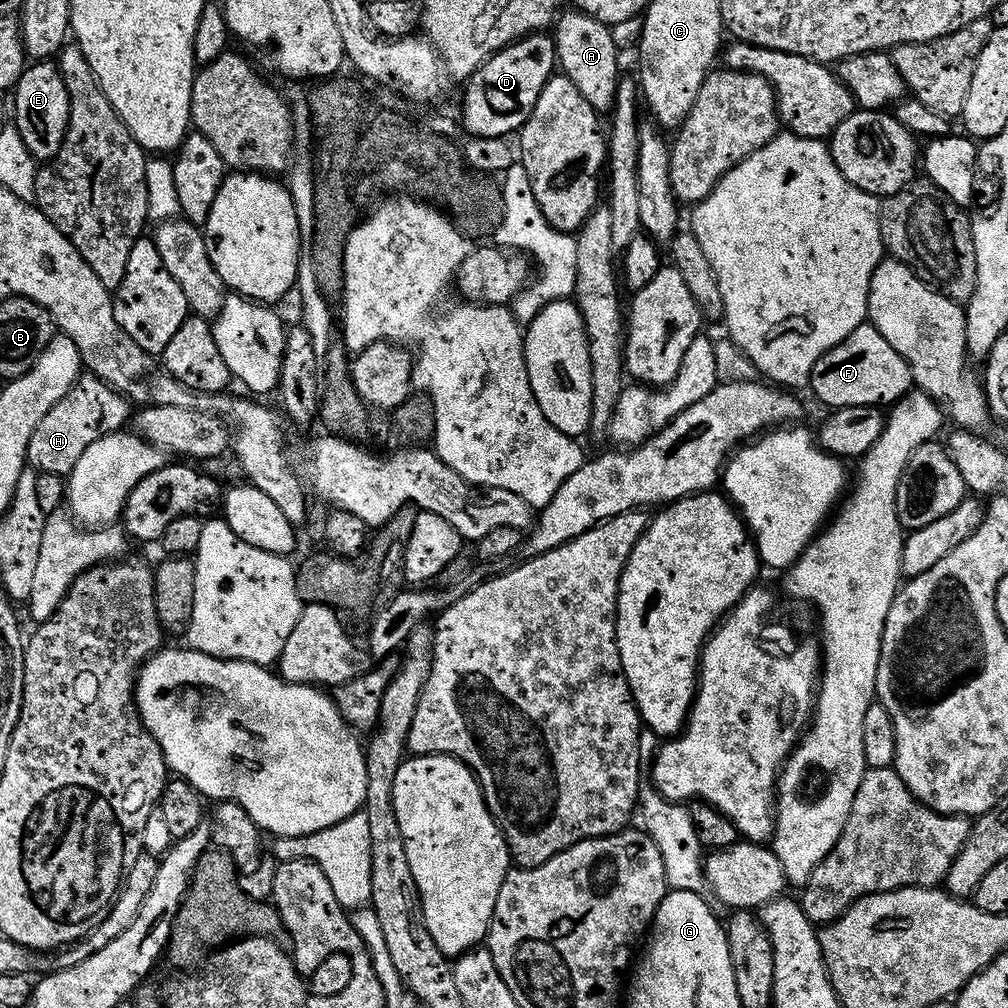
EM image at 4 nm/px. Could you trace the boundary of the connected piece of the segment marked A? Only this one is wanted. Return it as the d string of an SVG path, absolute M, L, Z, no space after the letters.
M568 8L557 15L554 29L552 37L556 41L559 71L578 86L579 93L594 109L611 109L616 97L616 81L621 75L618 50L611 27L584 12Z

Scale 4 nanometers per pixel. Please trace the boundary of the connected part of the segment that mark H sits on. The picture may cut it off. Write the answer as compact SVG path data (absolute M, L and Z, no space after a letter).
M84 374L73 384L72 389L52 407L49 412L34 426L34 434L30 434L27 463L42 472L71 472L74 462L82 455L82 450L90 446L90 442L98 442L105 432L119 429L127 414L129 405L125 397L115 388L91 374Z

